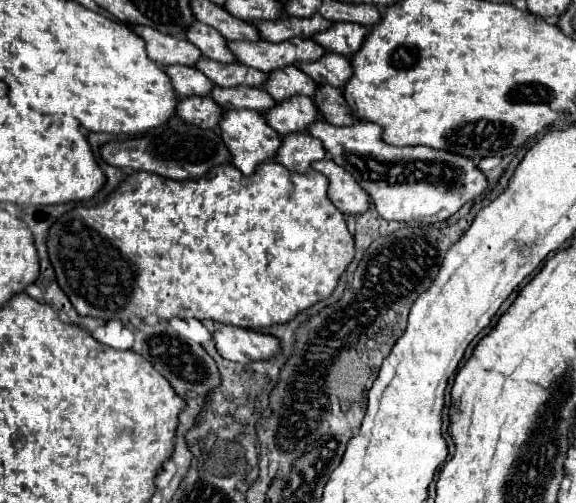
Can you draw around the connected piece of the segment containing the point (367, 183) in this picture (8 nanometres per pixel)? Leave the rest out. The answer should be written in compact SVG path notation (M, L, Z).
M316 120L306 132L322 142L332 162L346 168L356 178L356 182L370 194L376 212L384 220L436 224L456 214L488 186L486 176L472 164L472 160L446 150L390 146L380 138L382 128L372 122L330 126L324 120Z

